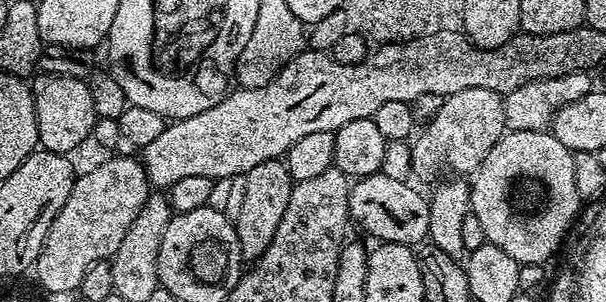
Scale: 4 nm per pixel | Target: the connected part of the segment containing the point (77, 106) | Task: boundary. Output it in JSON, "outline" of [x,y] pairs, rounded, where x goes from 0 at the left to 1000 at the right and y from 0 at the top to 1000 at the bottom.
{"outline":[[[69,242],[54,265],[53,298],[63,404],[63,467],[74,497],[117,507],[140,460],[147,464],[153,450],[158,384],[144,265]]]}

